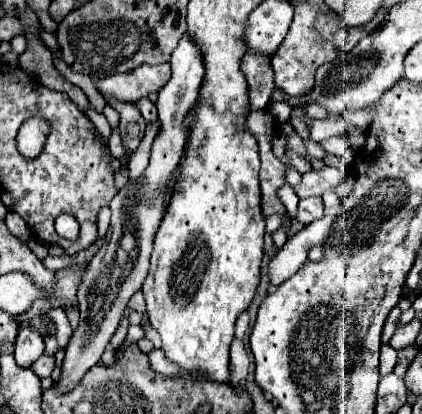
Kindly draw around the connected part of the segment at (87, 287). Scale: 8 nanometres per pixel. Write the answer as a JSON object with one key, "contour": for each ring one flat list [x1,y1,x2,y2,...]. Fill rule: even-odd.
{"contour":[[183,34,179,46,173,50,171,66,173,66,173,76,167,82,167,86,159,92,159,98,157,98,161,134,153,142,151,162,141,178,137,178,135,182,127,182,125,188,111,200,109,206,113,216,111,216,107,240,81,274,81,284,77,290,81,322,73,332,69,346,65,348,63,374,57,382,61,394,71,390,81,380,85,370,89,370,99,362,101,354,105,352,105,346,109,344,111,336,119,326,119,320,127,308,129,298,141,288,147,276,149,256,153,250,153,236,163,218,165,182,169,174,175,170,175,166,179,164,183,146,185,146,183,116,191,110,193,102,199,96,199,88,203,84,203,70,205,70,203,54,189,34]]}

